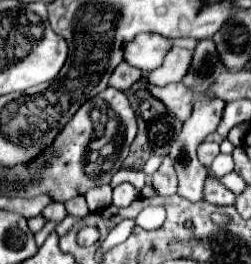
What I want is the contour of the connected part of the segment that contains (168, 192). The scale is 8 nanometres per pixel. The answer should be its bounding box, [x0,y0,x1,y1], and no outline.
[147,156,177,196]

